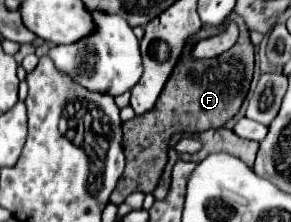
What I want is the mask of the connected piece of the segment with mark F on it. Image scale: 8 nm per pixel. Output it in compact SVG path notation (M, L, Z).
M239 21L239 41L225 53L213 57L213 59L195 59L191 55L191 49L199 39L213 37L219 31L213 31L211 27L203 25L203 31L189 39L189 43L183 49L183 55L179 63L175 65L161 97L157 99L157 105L147 111L145 115L135 115L133 119L123 123L123 149L125 149L125 171L111 193L111 203L119 205L125 201L127 195L133 191L153 193L153 189L159 183L159 177L163 173L163 167L167 163L167 151L169 151L169 139L175 133L201 133L207 129L223 127L229 119L233 119L241 103L249 91L249 83L253 77L255 67L255 47L249 39L249 31L243 21Z

